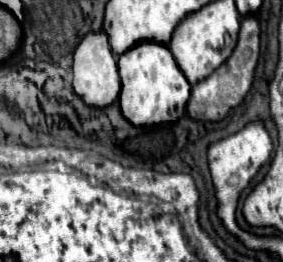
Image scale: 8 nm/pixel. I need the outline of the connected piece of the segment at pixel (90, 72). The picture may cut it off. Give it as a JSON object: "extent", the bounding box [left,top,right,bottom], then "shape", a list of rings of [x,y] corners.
{"extent":[73,33,121,107],"shape":[[[89,33],[83,37],[83,41],[77,45],[73,53],[73,89],[75,93],[85,101],[89,107],[109,107],[117,101],[121,83],[119,83],[119,73],[117,73],[117,59],[109,47],[109,41],[105,33]]]}

